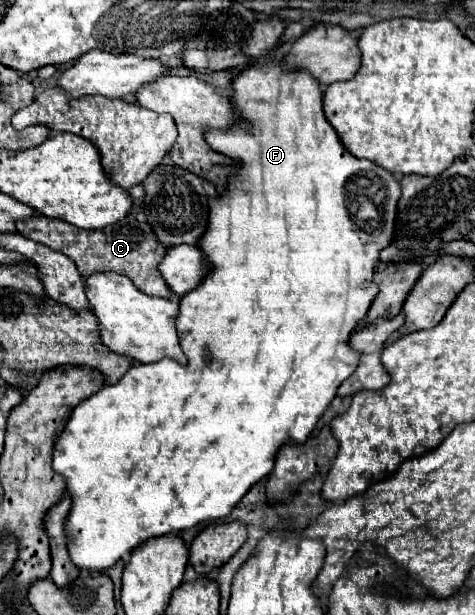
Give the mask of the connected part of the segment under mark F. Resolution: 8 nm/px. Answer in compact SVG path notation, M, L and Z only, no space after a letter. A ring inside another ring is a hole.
M275 18L259 20L253 26L253 34L247 40L243 52L253 58L253 64L245 68L233 80L233 104L239 108L245 124L239 124L231 130L207 132L207 142L217 152L241 160L239 176L231 178L231 184L217 200L209 200L209 228L199 242L201 250L207 252L207 260L211 262L211 272L195 290L183 296L179 302L177 330L183 336L183 350L189 358L187 366L177 362L153 362L153 364L133 364L125 376L117 384L105 384L91 398L83 400L71 414L63 434L57 438L53 448L53 470L65 478L65 494L71 498L71 508L65 518L65 536L67 550L73 564L79 570L97 570L103 572L111 568L123 554L131 554L137 546L141 546L149 538L159 538L167 534L179 534L185 530L193 530L199 524L211 520L223 520L231 514L231 510L239 504L239 500L249 492L253 484L263 480L273 470L273 460L277 450L283 444L303 444L331 400L335 398L337 388L343 380L347 380L359 362L359 354L349 348L349 334L355 330L357 322L367 316L371 300L377 296L377 286L373 284L375 264L379 262L379 252L391 242L397 200L401 196L399 182L385 168L377 166L371 160L355 158L347 148L343 148L337 132L331 128L323 114L321 106L321 88L309 76L309 72L283 72L279 66L281 56L277 58L277 40L283 34L283 22ZM267 60L273 64L267 66ZM205 346L211 348L209 364L203 362Z

